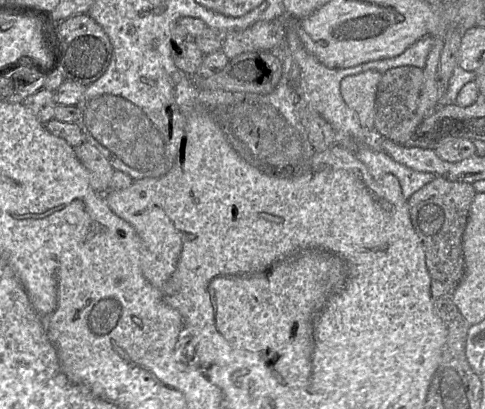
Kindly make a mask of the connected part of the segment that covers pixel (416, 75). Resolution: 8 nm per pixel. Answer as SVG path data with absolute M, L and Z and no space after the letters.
M400 66L382 74L377 87L374 130L394 143L404 145L423 120L420 98L424 85L424 69L416 66Z

